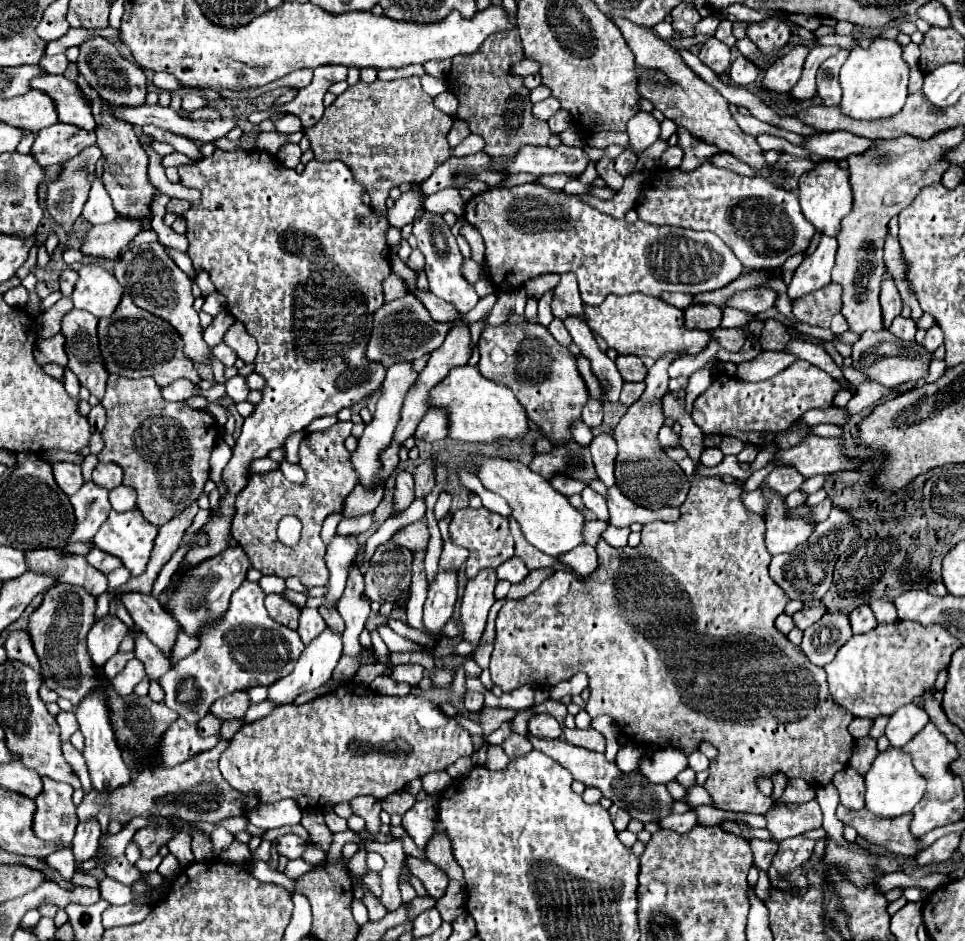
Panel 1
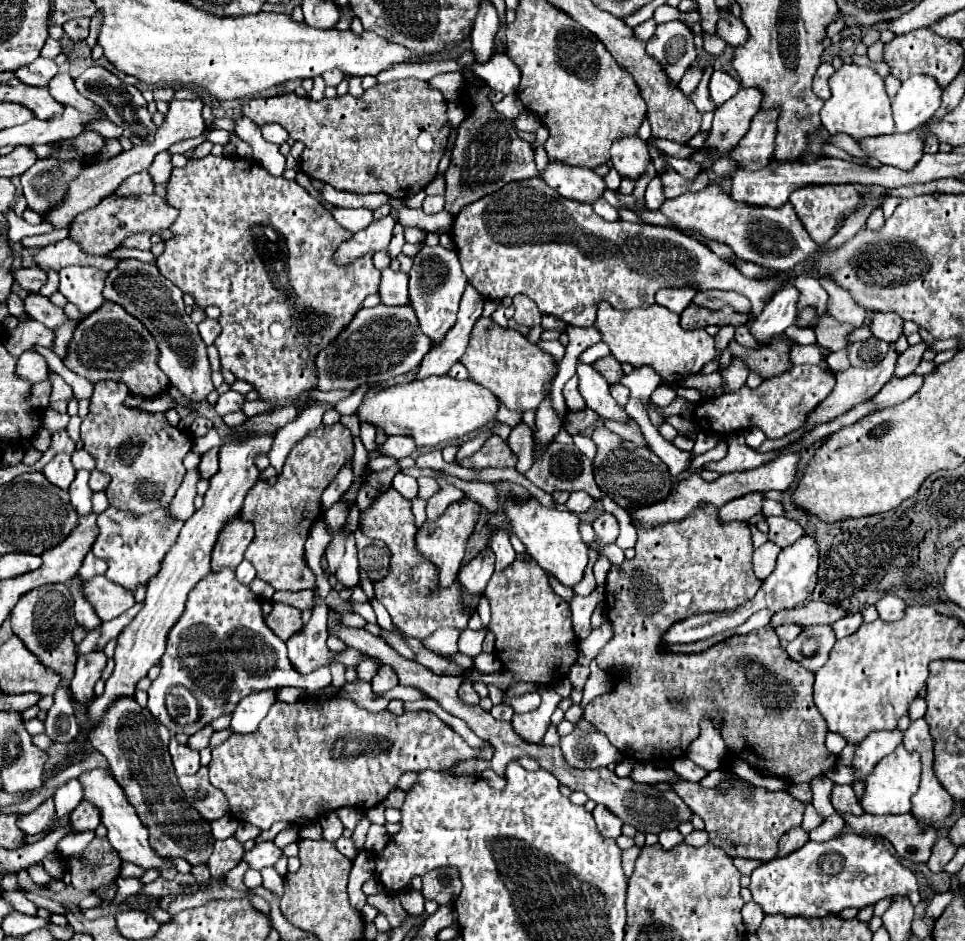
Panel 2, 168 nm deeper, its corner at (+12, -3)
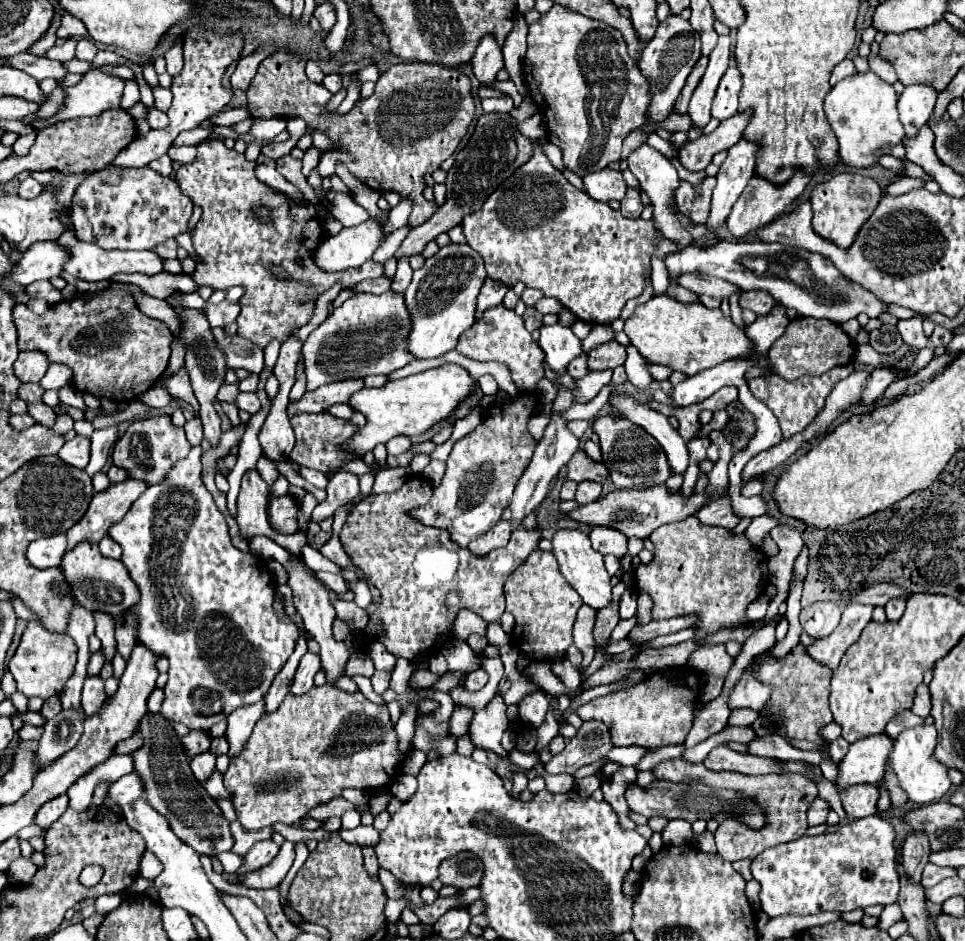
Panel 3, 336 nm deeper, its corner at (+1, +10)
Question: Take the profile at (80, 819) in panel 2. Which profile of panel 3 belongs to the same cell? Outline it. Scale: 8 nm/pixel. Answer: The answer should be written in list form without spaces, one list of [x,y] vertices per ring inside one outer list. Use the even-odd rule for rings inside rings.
[[[127,774],[115,782],[109,784],[107,798],[119,806],[127,804],[129,800],[143,796],[143,784],[139,784],[139,778],[135,774]]]

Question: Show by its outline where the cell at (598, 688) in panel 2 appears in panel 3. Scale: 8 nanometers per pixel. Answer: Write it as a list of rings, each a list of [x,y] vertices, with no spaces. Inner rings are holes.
[[[637,615],[630,619],[621,619],[617,626],[611,633],[610,643],[620,641],[628,635],[628,633],[635,627]]]

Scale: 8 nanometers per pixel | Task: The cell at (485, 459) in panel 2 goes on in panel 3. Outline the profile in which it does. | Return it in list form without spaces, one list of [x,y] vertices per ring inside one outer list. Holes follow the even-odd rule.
[[[521,394],[517,400],[509,400],[499,410],[493,410],[485,426],[477,426],[461,438],[449,454],[441,486],[433,490],[425,506],[415,508],[415,518],[427,526],[447,530],[451,542],[459,548],[467,548],[471,540],[483,536],[501,518],[503,508],[511,502],[517,478],[531,462],[537,440],[527,432],[527,418],[533,416],[537,406],[535,396]]]

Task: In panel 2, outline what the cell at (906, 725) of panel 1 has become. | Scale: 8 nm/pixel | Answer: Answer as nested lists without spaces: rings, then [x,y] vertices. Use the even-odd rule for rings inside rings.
[[[898,729],[870,733],[856,747],[856,753],[854,753],[854,759],[852,759],[854,781],[866,781],[866,777],[874,771],[874,767],[880,763],[880,759],[886,757],[888,753],[892,753],[900,741],[902,741],[902,733]]]

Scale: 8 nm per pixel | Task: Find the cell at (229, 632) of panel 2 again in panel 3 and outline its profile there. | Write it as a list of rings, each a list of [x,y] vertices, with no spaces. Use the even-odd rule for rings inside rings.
[[[193,446],[187,460],[181,460],[175,468],[175,472],[171,472],[171,476],[167,476],[167,482],[163,484],[157,484],[157,486],[149,486],[129,508],[129,512],[125,514],[125,518],[117,524],[113,524],[109,528],[109,536],[123,548],[123,556],[121,556],[121,562],[125,564],[125,568],[129,570],[133,582],[139,586],[139,592],[141,592],[141,600],[137,602],[135,610],[137,610],[137,618],[139,618],[139,634],[137,638],[147,644],[147,648],[151,648],[153,652],[157,654],[163,654],[167,660],[169,660],[169,680],[165,684],[165,700],[163,700],[163,706],[161,706],[161,714],[171,720],[171,722],[183,722],[185,726],[189,726],[191,730],[197,728],[211,728],[213,724],[217,724],[219,720],[227,718],[235,708],[239,706],[247,706],[247,704],[253,704],[255,700],[259,700],[261,696],[267,694],[275,674],[283,668],[283,664],[287,662],[287,658],[293,654],[295,650],[295,640],[297,640],[297,628],[295,624],[291,622],[291,618],[277,618],[273,614],[273,594],[275,594],[275,582],[273,582],[273,576],[269,572],[269,568],[265,566],[265,560],[257,558],[255,554],[251,552],[241,552],[239,548],[235,548],[231,544],[231,536],[229,536],[229,528],[227,528],[227,522],[223,518],[223,514],[219,512],[219,508],[215,506],[213,502],[213,496],[207,492],[203,480],[201,480],[201,472],[199,472],[199,456],[201,456],[201,446]],[[195,688],[207,688],[211,692],[217,692],[219,694],[219,700],[221,700],[221,712],[217,714],[211,714],[211,716],[203,716],[195,710],[189,694],[195,690]]]

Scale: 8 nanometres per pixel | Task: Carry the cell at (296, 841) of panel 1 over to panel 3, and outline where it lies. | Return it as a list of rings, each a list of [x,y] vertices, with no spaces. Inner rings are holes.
[[[261,840],[257,842],[247,854],[245,854],[245,864],[239,872],[251,872],[267,866],[279,852],[279,846],[273,840]]]

